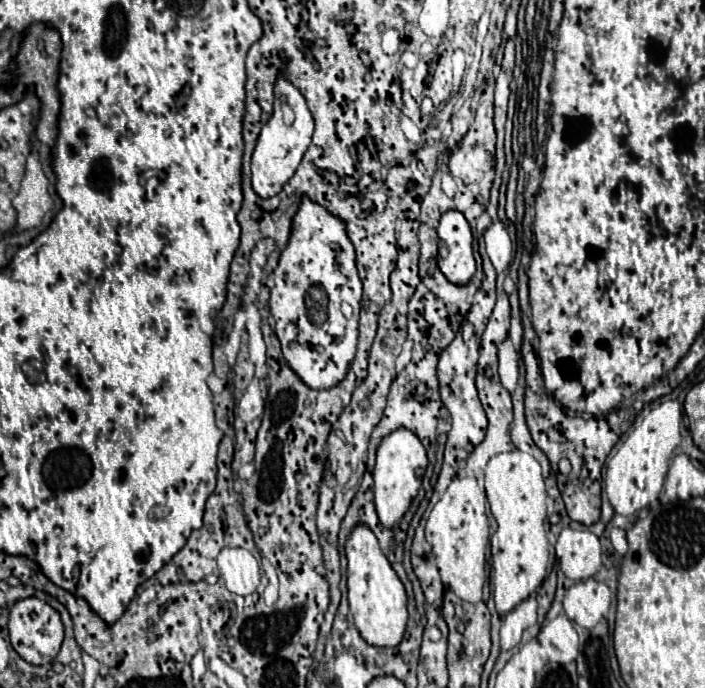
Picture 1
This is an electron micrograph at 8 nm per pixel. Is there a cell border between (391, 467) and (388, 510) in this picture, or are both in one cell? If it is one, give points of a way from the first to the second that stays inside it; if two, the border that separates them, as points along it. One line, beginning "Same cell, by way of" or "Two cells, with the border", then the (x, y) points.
Same cell, by way of (399, 488)

